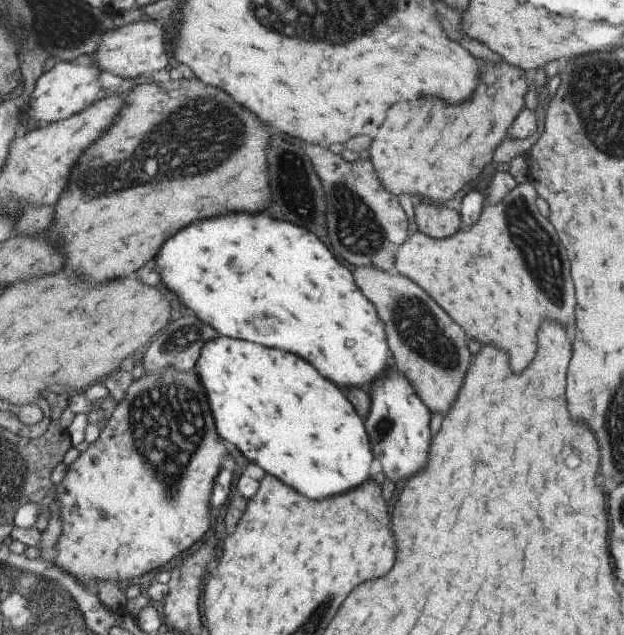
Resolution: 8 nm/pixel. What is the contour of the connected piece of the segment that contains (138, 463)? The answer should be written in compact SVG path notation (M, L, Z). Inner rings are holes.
M162 369L158 374L144 373L127 389L122 403L115 405L98 439L79 454L57 486L62 531L54 546L57 550L54 563L97 593L98 583L108 581L117 585L132 581L160 569L178 555L182 557L210 527L208 495L220 471L224 451L196 373L178 373L172 369L166 373Z

